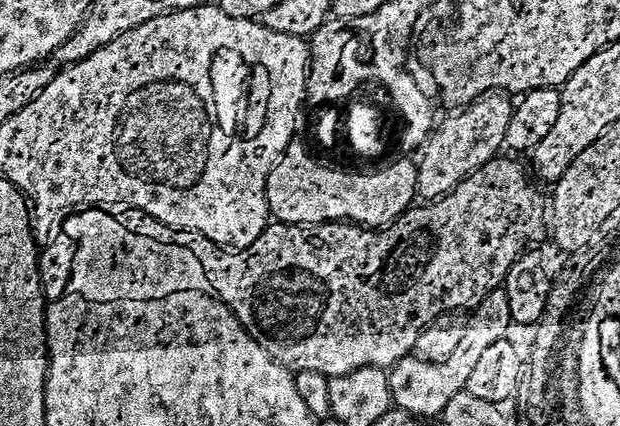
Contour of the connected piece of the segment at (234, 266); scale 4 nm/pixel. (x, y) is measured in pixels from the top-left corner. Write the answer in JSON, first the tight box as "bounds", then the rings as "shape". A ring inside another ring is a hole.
{"bounds":[173,155,539,377],"shape":[[[495,155],[484,161],[478,169],[472,169],[462,181],[457,182],[444,195],[428,200],[426,203],[412,204],[410,209],[405,210],[400,217],[395,218],[386,227],[364,227],[349,221],[326,221],[325,223],[313,223],[312,225],[268,223],[261,231],[261,235],[257,235],[257,239],[253,239],[253,243],[249,243],[243,249],[234,251],[227,247],[214,245],[209,239],[205,239],[205,235],[190,233],[184,229],[178,230],[173,239],[178,245],[186,247],[188,251],[193,251],[193,255],[197,255],[197,260],[201,263],[201,271],[205,273],[207,289],[218,297],[225,307],[229,307],[229,311],[239,320],[243,330],[276,363],[291,371],[308,369],[309,371],[317,371],[327,377],[336,377],[339,373],[351,373],[352,370],[362,367],[390,366],[397,357],[397,353],[394,353],[391,348],[394,347],[399,332],[414,319],[415,313],[429,308],[434,301],[439,301],[442,297],[447,297],[447,301],[451,305],[459,305],[462,301],[469,300],[474,295],[479,280],[486,275],[491,260],[498,255],[499,248],[503,245],[503,237],[509,236],[511,229],[523,229],[530,221],[538,219],[538,201],[539,193],[531,186],[526,171],[517,162],[510,161],[507,157]]]}

